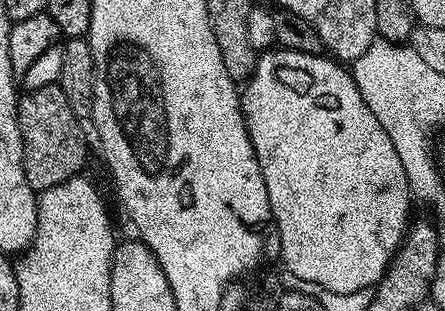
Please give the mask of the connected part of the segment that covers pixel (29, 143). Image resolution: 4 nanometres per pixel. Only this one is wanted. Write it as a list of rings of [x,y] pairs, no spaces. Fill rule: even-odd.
[[[59,84],[38,87],[24,93],[16,103],[16,118],[20,124],[20,141],[24,145],[24,174],[26,183],[37,191],[58,187],[66,179],[85,172],[88,141],[80,134],[81,118],[74,115]]]

